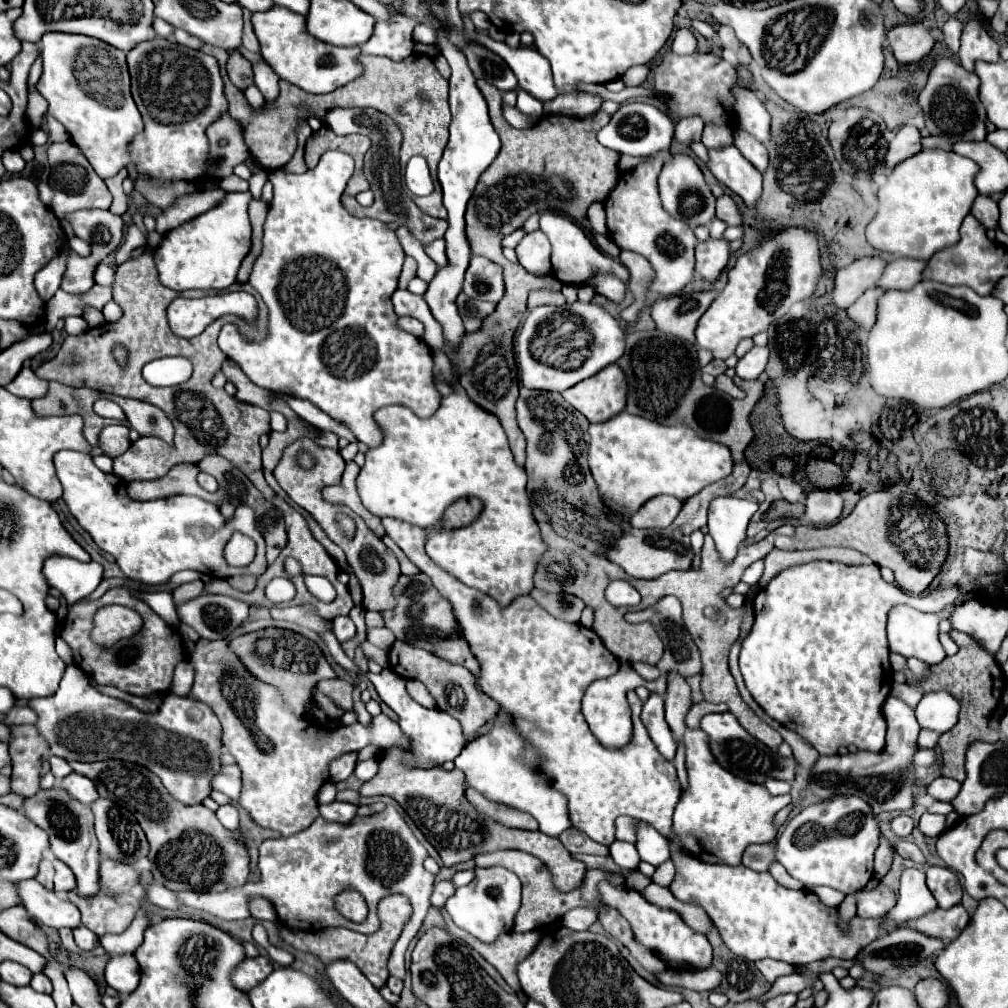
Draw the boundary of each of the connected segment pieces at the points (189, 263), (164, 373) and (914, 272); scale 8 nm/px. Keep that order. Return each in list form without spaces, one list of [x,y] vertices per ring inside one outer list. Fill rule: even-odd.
[[[227,193],[213,209],[207,213],[171,229],[165,233],[161,245],[155,249],[155,267],[159,271],[161,285],[185,291],[223,291],[235,283],[241,259],[251,247],[251,225],[247,217],[247,203],[251,193]]]
[[[183,357],[153,359],[143,367],[143,379],[153,387],[173,387],[186,382],[192,375],[192,363]]]
[[[895,259],[887,263],[885,273],[877,281],[879,289],[911,289],[921,281],[921,271],[925,261],[917,259]]]

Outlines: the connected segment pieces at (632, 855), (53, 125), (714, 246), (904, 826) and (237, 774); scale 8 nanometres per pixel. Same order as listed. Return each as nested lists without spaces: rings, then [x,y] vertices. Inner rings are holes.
[[[615,841],[609,847],[609,853],[611,853],[613,861],[619,865],[621,871],[635,871],[639,867],[639,853],[637,853],[633,843]]]
[[[45,115],[45,121],[47,121],[47,135],[49,135],[51,143],[55,143],[55,141],[67,141],[69,139],[65,127],[57,119],[53,119],[51,115]]]
[[[707,239],[695,247],[695,273],[703,281],[717,281],[719,273],[729,261],[729,243],[725,239]]]
[[[901,815],[891,821],[891,829],[895,831],[897,837],[909,837],[913,831],[913,819],[907,815]]]
[[[223,765],[221,771],[217,773],[217,777],[213,777],[211,787],[225,793],[231,801],[239,799],[239,791],[241,791],[241,771],[237,765]]]

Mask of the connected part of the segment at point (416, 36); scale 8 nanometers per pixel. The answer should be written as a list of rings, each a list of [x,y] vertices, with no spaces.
[[[417,25],[413,29],[413,41],[415,43],[433,43],[435,41],[435,29],[431,25]]]

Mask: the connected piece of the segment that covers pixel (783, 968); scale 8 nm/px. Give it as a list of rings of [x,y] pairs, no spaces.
[[[763,959],[763,961],[757,961],[755,965],[757,965],[757,969],[761,969],[761,973],[765,975],[765,979],[771,985],[777,977],[793,973],[793,965],[787,965],[787,963],[781,963],[781,961],[773,961],[773,959]]]

